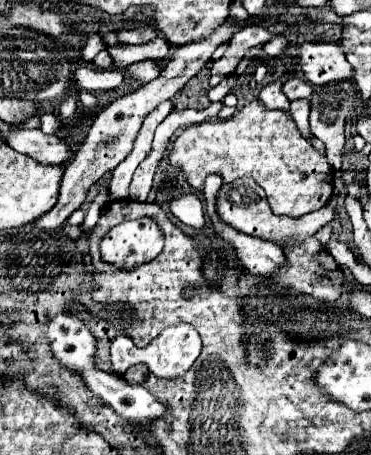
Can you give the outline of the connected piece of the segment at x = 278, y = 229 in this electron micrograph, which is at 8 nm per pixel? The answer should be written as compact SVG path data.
M242 178L242 180L236 180L236 182L230 182L228 184L228 190L226 186L220 190L218 194L218 214L220 218L234 226L236 230L244 232L244 234L252 234L252 236L258 236L258 238L264 238L264 240L272 240L272 242L282 242L282 240L290 240L290 238L298 238L298 240L304 240L312 234L316 234L324 224L332 222L338 208L336 206L322 206L320 210L316 212L310 212L298 220L294 218L288 218L288 216L274 216L268 202L266 202L266 196L264 196L264 190L252 180L252 178Z

